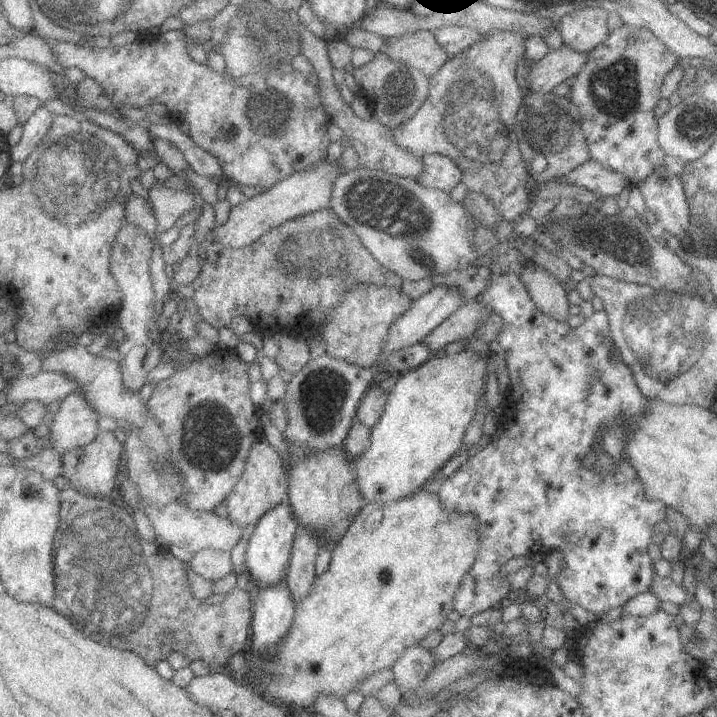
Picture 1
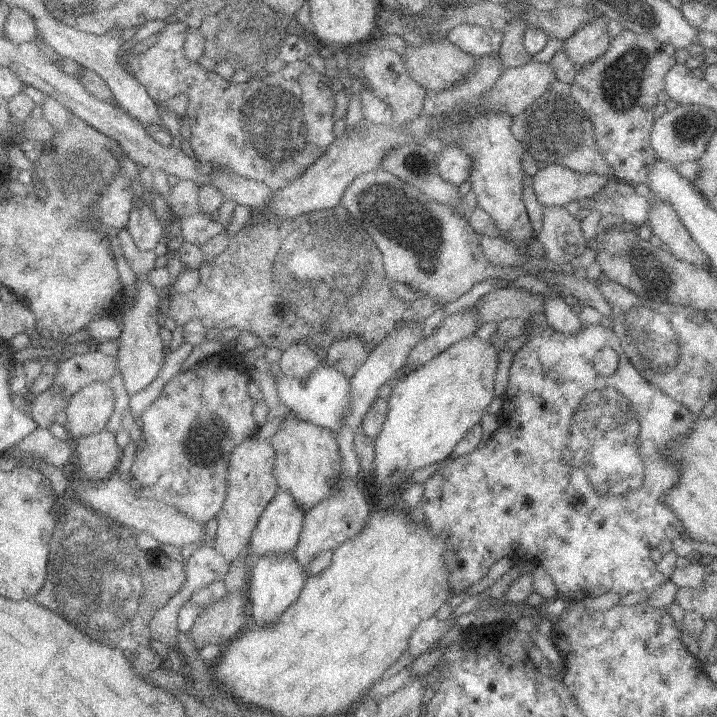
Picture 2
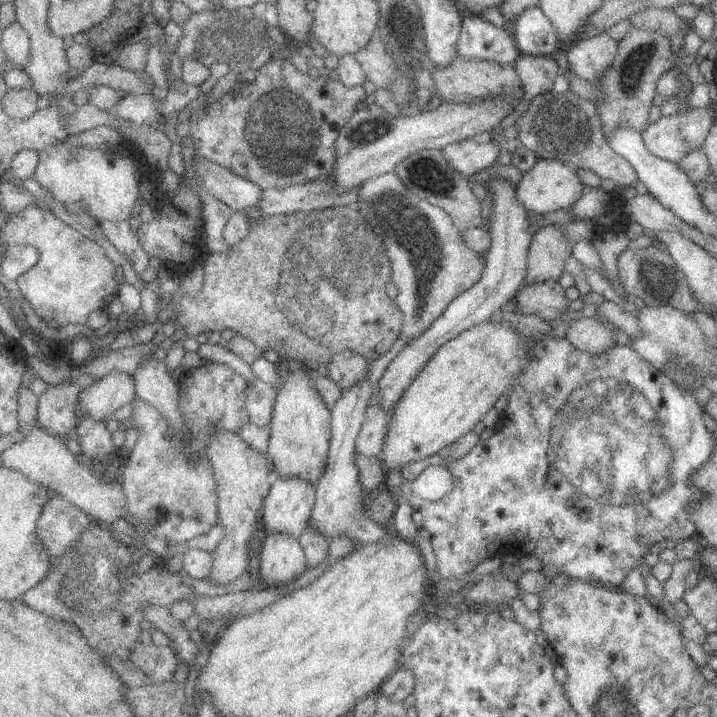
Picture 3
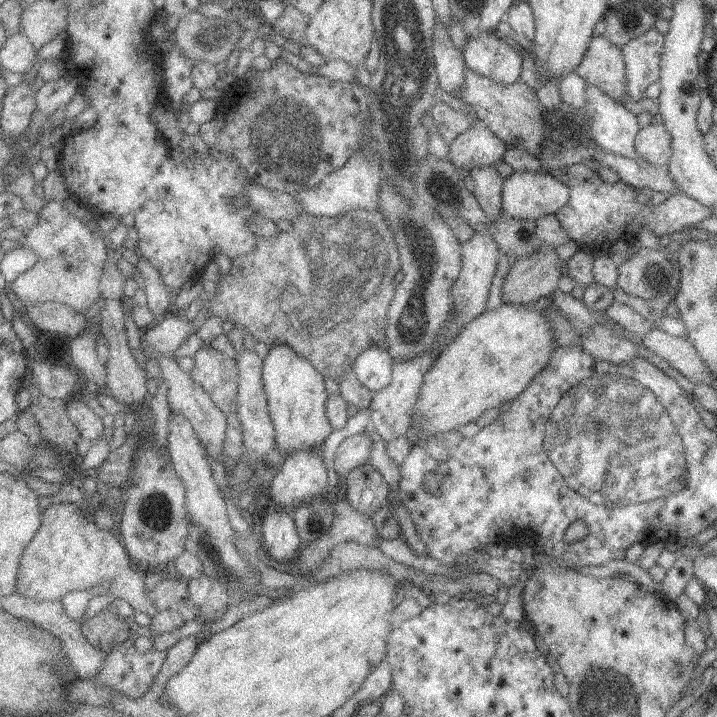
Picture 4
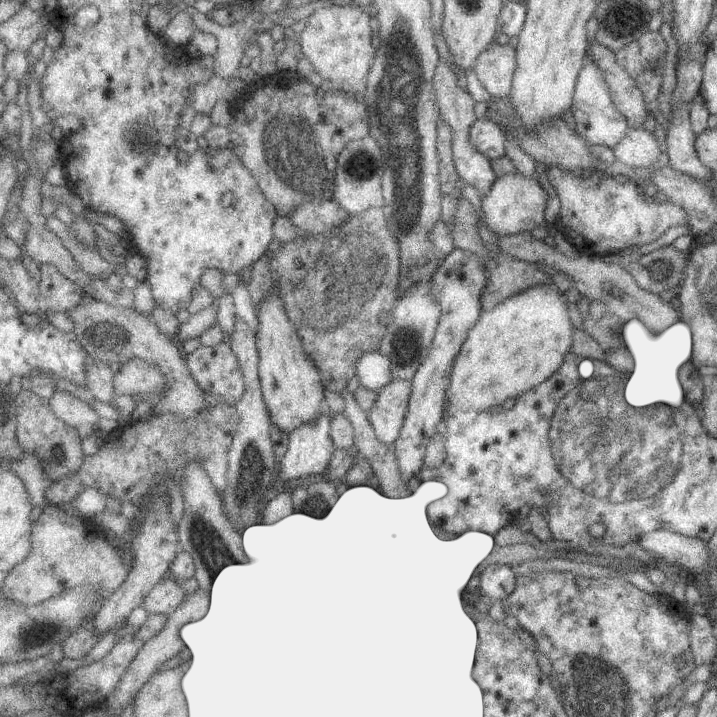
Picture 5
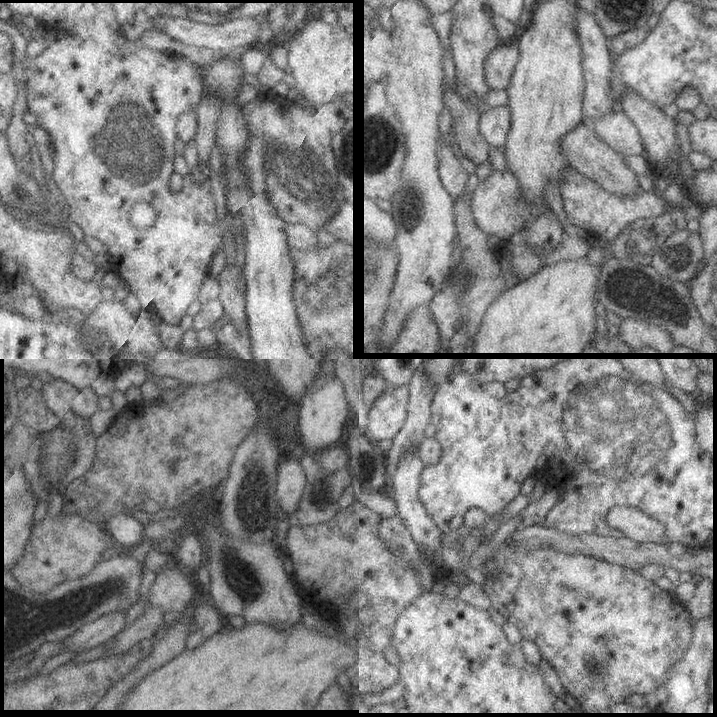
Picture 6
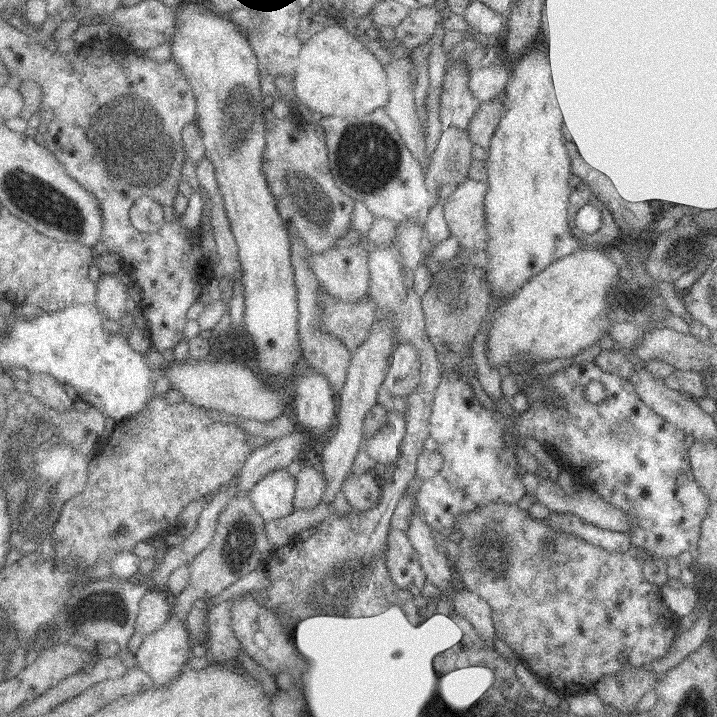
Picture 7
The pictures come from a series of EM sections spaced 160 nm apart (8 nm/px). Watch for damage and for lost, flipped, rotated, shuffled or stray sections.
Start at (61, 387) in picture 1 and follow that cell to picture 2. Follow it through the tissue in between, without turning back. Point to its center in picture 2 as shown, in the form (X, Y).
(96, 367)

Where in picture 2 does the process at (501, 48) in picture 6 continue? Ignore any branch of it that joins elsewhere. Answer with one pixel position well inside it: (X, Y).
(478, 41)

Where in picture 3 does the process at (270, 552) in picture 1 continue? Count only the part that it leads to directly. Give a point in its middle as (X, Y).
(289, 503)

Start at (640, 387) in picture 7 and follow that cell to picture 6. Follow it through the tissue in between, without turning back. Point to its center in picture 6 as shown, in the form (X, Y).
(644, 368)

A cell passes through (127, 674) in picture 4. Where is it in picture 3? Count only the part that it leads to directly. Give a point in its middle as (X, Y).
(161, 664)

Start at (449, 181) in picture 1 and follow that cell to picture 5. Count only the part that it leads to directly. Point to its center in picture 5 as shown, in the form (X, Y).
(487, 138)

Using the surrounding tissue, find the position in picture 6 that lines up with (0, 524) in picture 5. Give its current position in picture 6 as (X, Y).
(8, 511)

